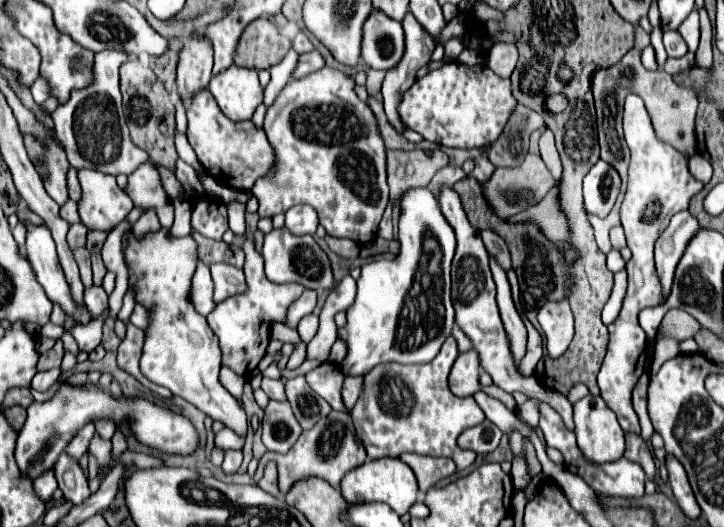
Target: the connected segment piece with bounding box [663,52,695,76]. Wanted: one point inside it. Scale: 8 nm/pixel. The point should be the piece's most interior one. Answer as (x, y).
(673, 66)

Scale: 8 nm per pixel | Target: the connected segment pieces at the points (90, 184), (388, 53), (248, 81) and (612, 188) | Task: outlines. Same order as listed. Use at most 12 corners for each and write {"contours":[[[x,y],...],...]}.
{"contours":[[[79,170],[79,216],[87,228],[111,230],[133,202],[115,176]],[[371,12],[365,22],[363,60],[391,70],[405,54],[401,22]],[[231,66],[211,78],[221,112],[249,120],[263,102],[257,70]],[[599,160],[583,178],[587,212],[605,218],[619,172]]]}

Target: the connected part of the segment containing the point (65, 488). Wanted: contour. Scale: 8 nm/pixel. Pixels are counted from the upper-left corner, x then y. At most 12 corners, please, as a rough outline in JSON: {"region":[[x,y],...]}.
{"region":[[59,456],[59,490],[77,506],[91,496],[75,460]]}

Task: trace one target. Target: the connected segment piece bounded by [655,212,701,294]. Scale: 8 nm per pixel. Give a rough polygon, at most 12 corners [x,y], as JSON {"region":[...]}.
{"region":[[679,212],[655,244],[661,284],[671,290],[675,268],[701,230]]}

